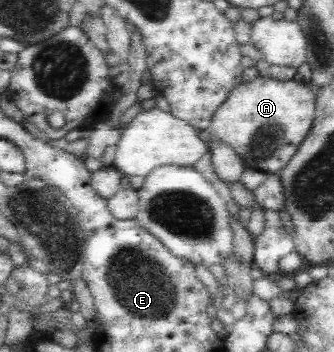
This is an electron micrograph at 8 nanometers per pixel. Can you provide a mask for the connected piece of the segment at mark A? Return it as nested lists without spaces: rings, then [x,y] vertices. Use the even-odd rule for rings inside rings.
[[[258,76],[250,82],[239,83],[227,100],[215,111],[208,129],[219,141],[231,146],[244,160],[246,168],[267,173],[278,173],[297,152],[303,139],[309,134],[316,115],[316,93],[310,84],[291,79],[265,80]]]

